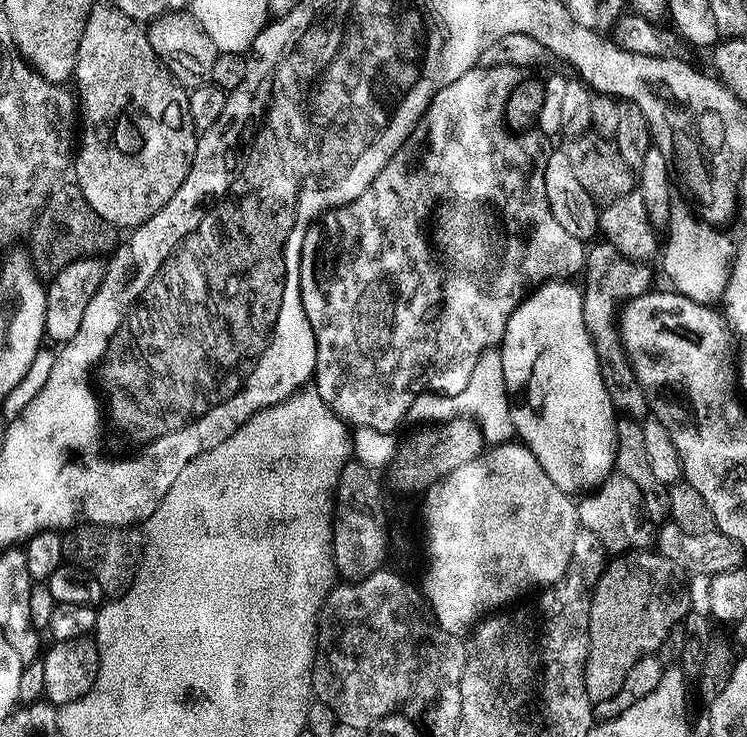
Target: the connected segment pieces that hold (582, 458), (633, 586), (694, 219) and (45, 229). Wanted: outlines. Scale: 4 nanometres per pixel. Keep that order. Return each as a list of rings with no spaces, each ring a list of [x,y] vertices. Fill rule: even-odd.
[[[567,279],[549,280],[546,284],[541,284],[532,289],[523,302],[516,307],[514,314],[510,314],[510,322],[506,322],[504,339],[500,341],[500,353],[502,354],[502,378],[506,380],[506,390],[512,409],[512,427],[519,443],[522,443],[538,458],[538,466],[546,470],[546,475],[558,486],[558,490],[569,494],[587,494],[607,479],[613,471],[616,450],[616,421],[618,413],[612,404],[610,394],[606,394],[606,382],[602,382],[602,370],[598,366],[598,354],[592,345],[592,336],[588,333],[588,327],[584,321],[584,294],[579,287],[576,288]]]
[[[637,550],[613,555],[600,575],[600,581],[591,589],[592,605],[590,606],[590,650],[586,662],[586,692],[593,705],[602,703],[606,698],[614,698],[626,682],[626,674],[644,656],[659,653],[665,640],[673,635],[672,628],[681,623],[690,611],[688,605],[688,584],[684,581],[685,573],[676,567],[668,558],[656,550]]]
[[[674,190],[670,198],[670,218],[664,225],[669,234],[662,246],[660,263],[676,292],[691,301],[709,306],[719,303],[724,296],[728,282],[730,264],[724,256],[724,248],[713,225],[701,220],[688,206],[689,201]],[[682,196],[682,197],[681,197]],[[688,203],[688,204],[687,204]]]
[[[72,182],[54,189],[49,196],[47,193],[31,225],[31,232],[32,241],[29,242],[27,251],[30,253],[30,266],[40,278],[56,276],[63,268],[70,266],[70,262],[78,262],[91,256],[107,257],[118,247],[118,229],[98,214],[94,214],[79,187]]]

